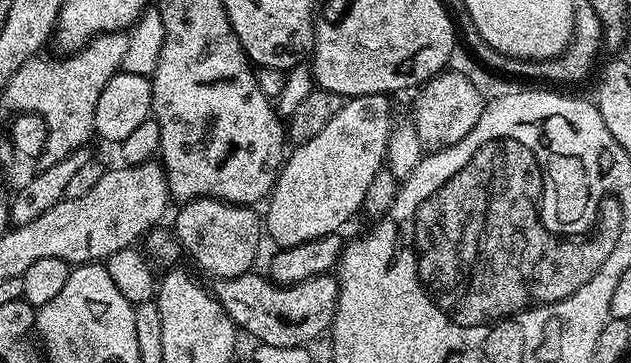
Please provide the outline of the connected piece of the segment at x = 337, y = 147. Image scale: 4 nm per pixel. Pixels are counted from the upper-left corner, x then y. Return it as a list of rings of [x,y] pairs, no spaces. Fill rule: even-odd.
[[[366,94],[365,96],[353,96],[345,99],[342,110],[338,110],[338,114],[334,114],[332,121],[321,130],[320,133],[314,134],[314,138],[310,138],[310,142],[295,145],[289,154],[288,160],[283,161],[282,167],[279,169],[278,175],[275,177],[270,195],[267,197],[268,204],[268,220],[266,216],[266,232],[274,238],[274,242],[279,244],[280,248],[289,248],[290,246],[298,246],[302,242],[310,242],[314,238],[322,238],[323,236],[331,236],[339,233],[340,227],[351,218],[357,211],[358,213],[364,207],[364,199],[366,198],[366,190],[370,186],[370,182],[374,182],[374,174],[378,174],[380,169],[385,167],[386,157],[388,154],[388,135],[392,133],[392,125],[394,123],[394,115],[392,116],[392,104],[389,97],[385,94]]]

